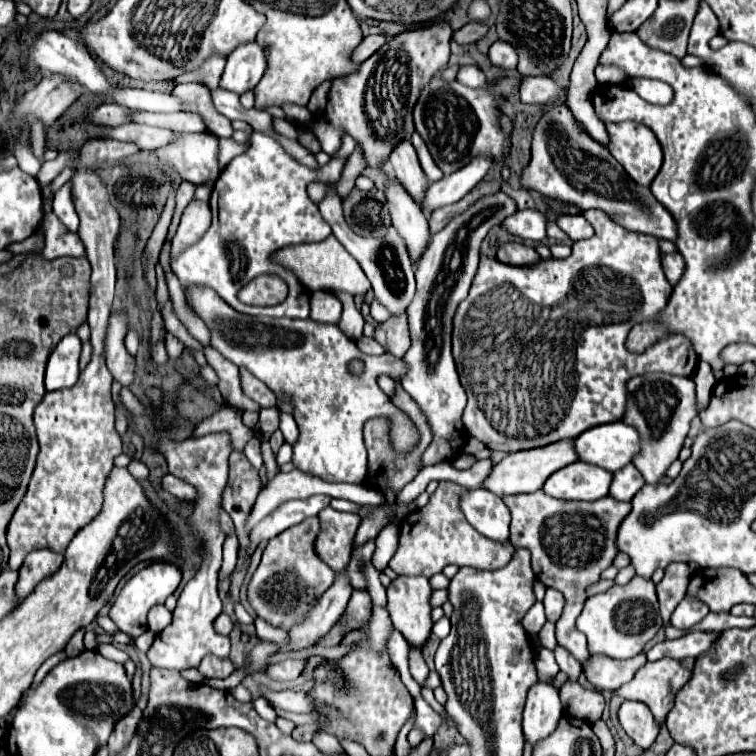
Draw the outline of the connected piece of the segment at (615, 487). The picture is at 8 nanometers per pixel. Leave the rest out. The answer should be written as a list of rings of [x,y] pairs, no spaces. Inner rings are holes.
[[[629,463],[629,467],[623,467],[621,471],[613,473],[609,495],[617,501],[631,501],[633,495],[645,485],[645,479],[641,479],[639,471]]]

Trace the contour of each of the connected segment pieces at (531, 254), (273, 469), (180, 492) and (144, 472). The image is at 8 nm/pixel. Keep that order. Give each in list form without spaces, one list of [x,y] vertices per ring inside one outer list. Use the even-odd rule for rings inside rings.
[[[505,243],[499,251],[497,251],[497,259],[505,265],[515,265],[515,267],[523,267],[523,265],[533,265],[539,263],[541,257],[539,253],[523,243]]]
[[[263,441],[261,452],[264,465],[267,467],[267,479],[273,479],[279,473],[279,466],[276,463],[269,441]]]
[[[165,475],[161,479],[161,487],[167,493],[171,493],[171,495],[175,495],[179,499],[191,499],[191,501],[195,501],[195,489],[189,483],[183,483],[181,479],[177,479],[173,475]]]
[[[131,461],[127,469],[129,469],[129,473],[131,473],[137,481],[145,481],[145,479],[147,479],[147,475],[149,475],[147,465],[145,465],[145,463],[141,463],[141,461]]]

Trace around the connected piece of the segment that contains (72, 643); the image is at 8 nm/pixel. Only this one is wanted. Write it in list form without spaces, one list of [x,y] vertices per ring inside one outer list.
[[[81,628],[78,631],[76,631],[75,634],[72,636],[72,638],[70,639],[70,641],[68,642],[64,649],[67,657],[77,656],[79,655],[79,653],[85,650],[83,644],[83,637],[85,632],[86,629]]]

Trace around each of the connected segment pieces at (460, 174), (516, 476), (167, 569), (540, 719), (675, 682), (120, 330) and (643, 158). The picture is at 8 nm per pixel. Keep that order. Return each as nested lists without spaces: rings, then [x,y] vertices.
[[[477,157],[469,165],[459,169],[457,173],[445,175],[441,181],[431,183],[427,187],[427,191],[425,191],[425,199],[421,203],[421,209],[431,213],[437,207],[457,203],[459,199],[463,199],[485,177],[485,173],[489,171],[491,163],[493,161],[487,159],[487,157]]]
[[[557,441],[553,445],[545,445],[545,447],[535,447],[529,451],[517,451],[517,453],[507,453],[499,463],[493,465],[489,477],[483,481],[483,489],[493,491],[495,495],[503,497],[503,495],[517,495],[517,493],[535,493],[543,487],[545,479],[559,471],[561,467],[575,463],[577,455],[573,451],[573,441]]]
[[[157,561],[147,565],[145,569],[137,571],[121,589],[121,593],[117,595],[117,599],[113,601],[111,609],[109,609],[109,617],[111,621],[119,627],[119,631],[139,637],[145,629],[147,629],[147,611],[153,605],[165,603],[165,599],[177,589],[177,585],[181,583],[181,567],[173,561]]]
[[[537,681],[529,693],[523,709],[523,733],[525,739],[535,745],[539,739],[545,739],[557,727],[557,721],[563,715],[559,701],[559,689],[551,683]]]
[[[665,657],[653,663],[645,663],[637,675],[615,693],[623,699],[643,701],[655,715],[657,723],[663,725],[667,713],[673,707],[677,691],[689,681],[691,671],[685,669],[677,659]]]
[[[113,311],[109,317],[109,327],[105,335],[105,359],[111,375],[123,385],[129,387],[133,383],[133,369],[135,359],[125,349],[125,335],[127,335],[127,313]]]
[[[605,123],[609,133],[607,149],[625,167],[633,181],[649,187],[661,169],[663,153],[657,137],[641,123]]]

